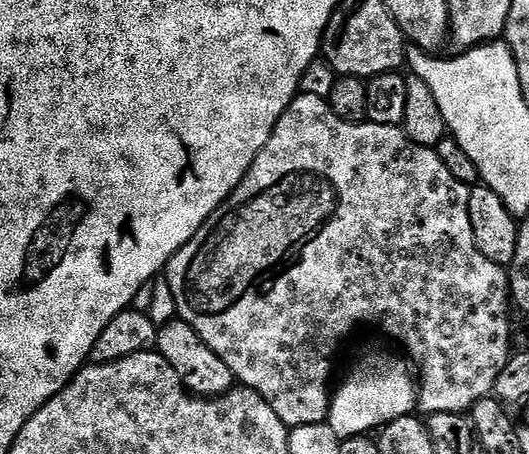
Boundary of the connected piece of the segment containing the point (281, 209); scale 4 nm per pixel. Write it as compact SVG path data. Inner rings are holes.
M301 93L294 97L292 103L287 107L287 111L283 111L283 115L279 119L279 123L275 123L275 127L271 131L271 139L267 139L267 143L259 151L259 155L255 159L255 163L251 163L251 167L247 171L247 175L239 183L239 187L235 187L235 191L228 199L213 212L207 219L207 223L203 223L203 227L199 227L199 231L186 243L178 253L172 257L167 266L167 280L171 291L175 291L175 303L177 304L177 317L182 321L186 321L191 327L195 327L195 331L203 339L203 343L207 343L207 347L211 347L211 351L215 351L215 355L219 355L219 359L223 359L223 363L227 363L227 367L231 367L234 378L244 388L253 389L259 395L263 395L263 399L267 399L267 403L271 407L271 411L275 411L275 415L279 415L279 419L283 419L283 423L287 426L295 425L319 425L328 418L329 403L331 400L331 385L329 389L329 380L333 377L333 356L341 349L341 344L356 331L360 325L381 325L381 329L393 341L398 341L403 348L406 349L408 360L411 362L412 368L415 370L416 380L419 382L417 390L417 403L422 414L431 413L460 413L468 414L472 410L473 404L479 399L490 396L495 387L495 379L499 379L499 371L503 371L503 367L507 363L507 359L511 355L509 349L509 313L511 314L511 302L509 300L509 274L506 266L491 263L491 259L487 259L487 255L483 255L479 251L479 247L475 247L475 231L471 231L471 215L467 211L467 203L469 202L470 186L459 183L459 179L455 179L455 175L451 175L451 171L447 171L447 166L443 164L443 159L439 159L436 148L428 145L420 145L415 143L405 134L404 128L396 125L376 125L368 119L358 123L355 121L344 121L339 119L339 115L335 115L335 111L331 111L328 100L324 97L316 97L315 95L307 95ZM287 167L307 167L307 169L315 169L317 171L317 181L299 181L299 175L291 175L287 179L277 179L283 173L287 173ZM329 177L333 177L333 213L331 211L317 211L317 209L329 209L323 205L317 205L317 199L313 201L313 189L321 189L321 195L325 195L325 187L329 191ZM335 183L339 189L339 211L335 211Z

